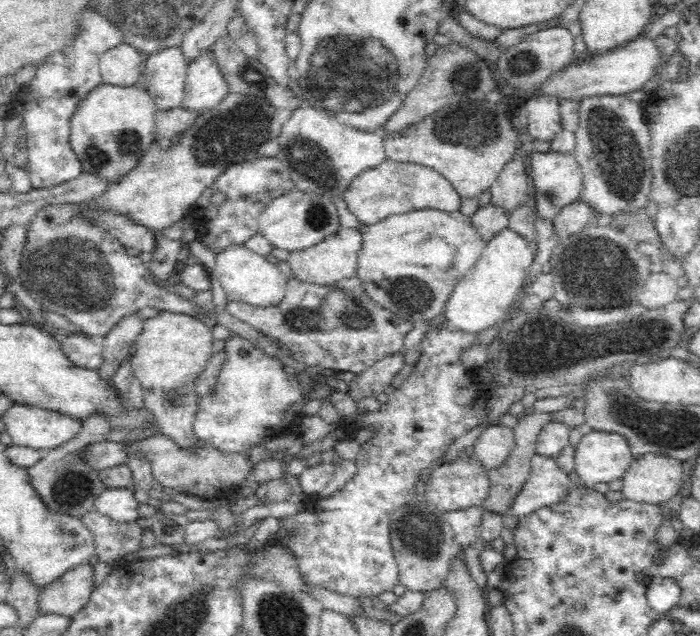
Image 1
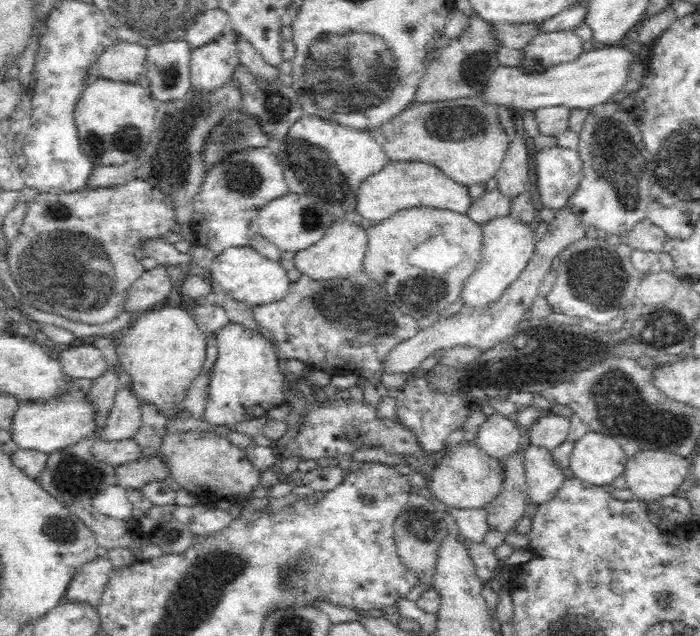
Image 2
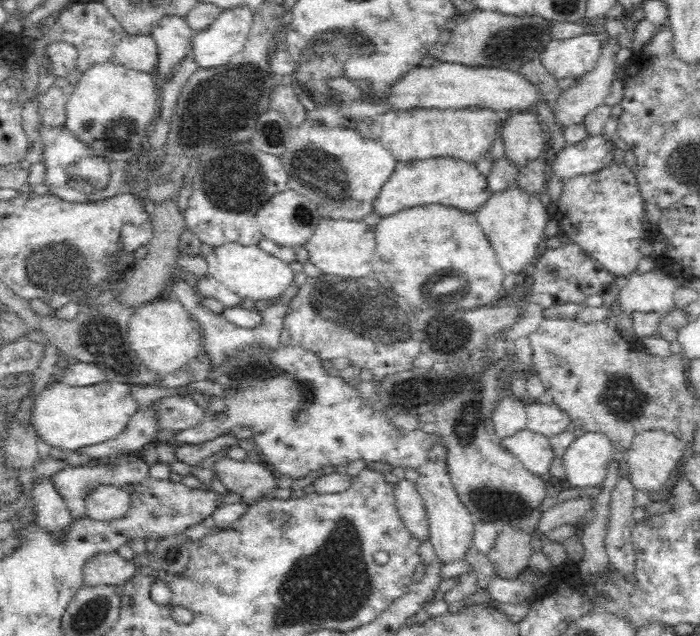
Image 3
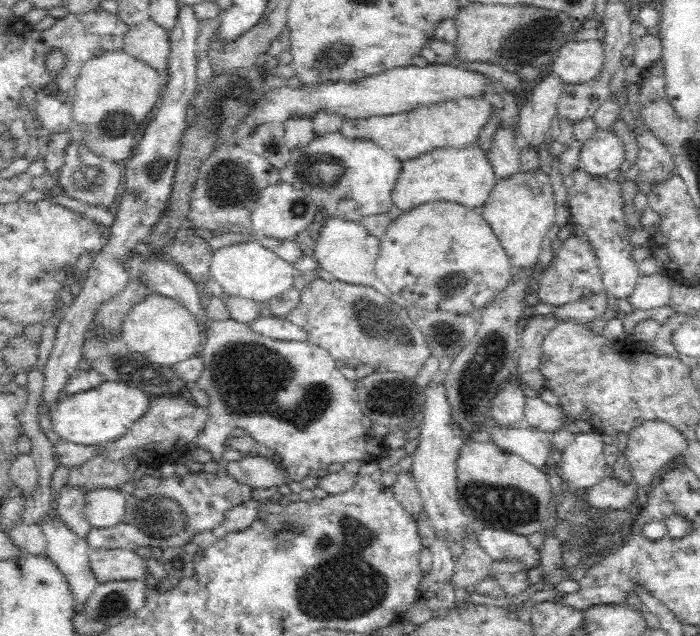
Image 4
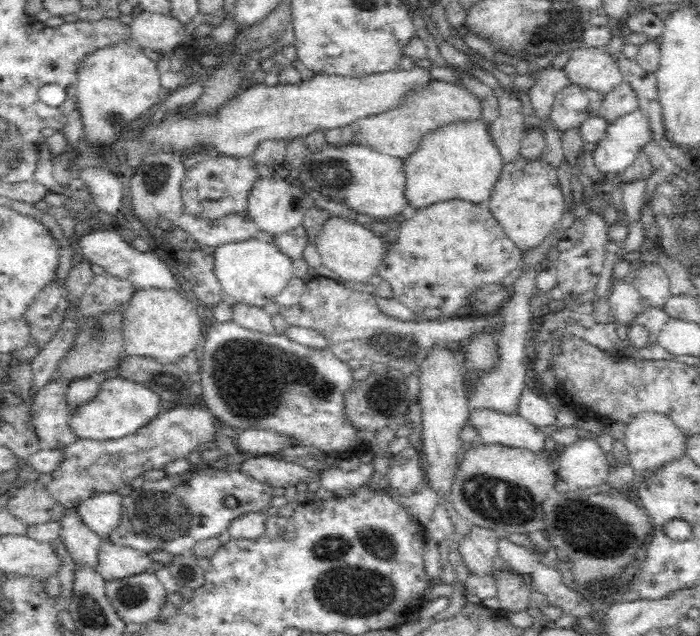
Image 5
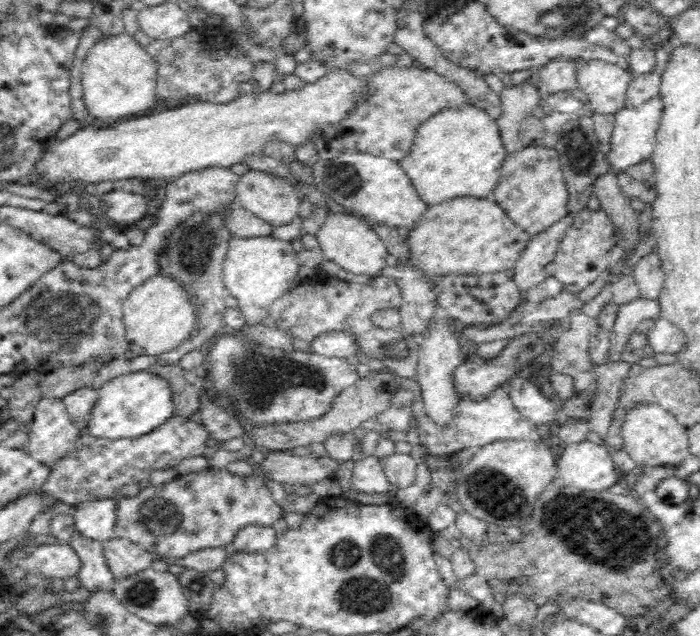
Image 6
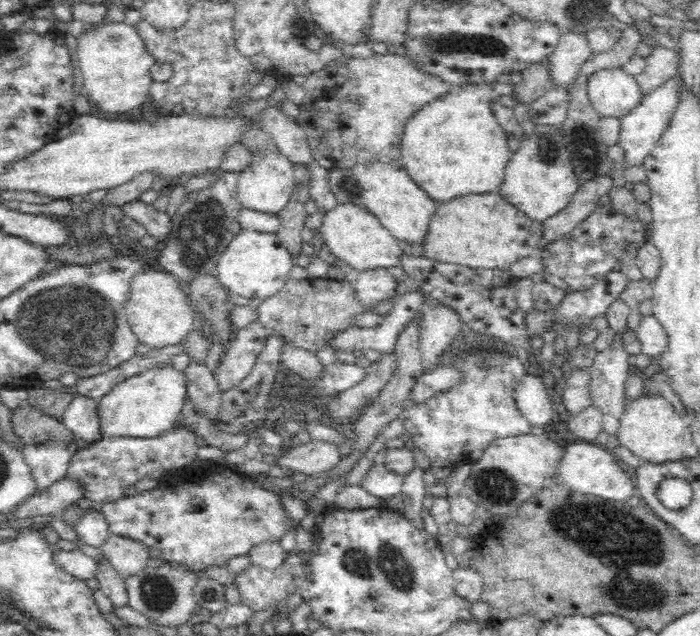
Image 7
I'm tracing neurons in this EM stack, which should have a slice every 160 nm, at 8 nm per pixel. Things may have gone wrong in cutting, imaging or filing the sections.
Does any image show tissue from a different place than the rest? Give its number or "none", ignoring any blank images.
none

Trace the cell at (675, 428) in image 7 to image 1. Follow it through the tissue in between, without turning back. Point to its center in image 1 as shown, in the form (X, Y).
(655, 478)

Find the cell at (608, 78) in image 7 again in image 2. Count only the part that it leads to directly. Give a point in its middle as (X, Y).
(549, 50)

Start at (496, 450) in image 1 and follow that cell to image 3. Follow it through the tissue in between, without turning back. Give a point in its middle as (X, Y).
(510, 415)

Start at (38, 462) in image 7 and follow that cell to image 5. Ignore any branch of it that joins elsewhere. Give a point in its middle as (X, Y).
(50, 414)

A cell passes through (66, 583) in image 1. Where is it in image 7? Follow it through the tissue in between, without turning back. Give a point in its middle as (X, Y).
(128, 557)

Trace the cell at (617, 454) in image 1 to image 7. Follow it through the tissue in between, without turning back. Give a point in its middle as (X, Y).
(589, 468)

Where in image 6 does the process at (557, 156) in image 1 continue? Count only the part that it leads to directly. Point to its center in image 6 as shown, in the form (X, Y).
(634, 140)

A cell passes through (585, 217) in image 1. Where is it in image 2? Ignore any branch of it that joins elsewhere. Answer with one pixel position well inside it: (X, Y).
(482, 328)

